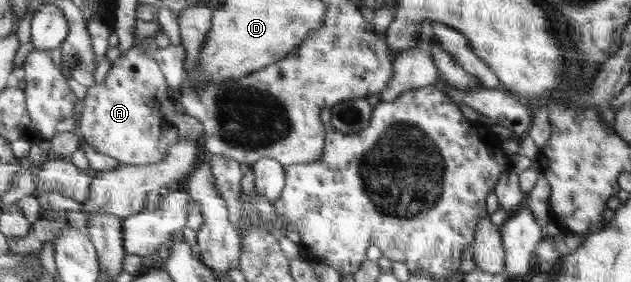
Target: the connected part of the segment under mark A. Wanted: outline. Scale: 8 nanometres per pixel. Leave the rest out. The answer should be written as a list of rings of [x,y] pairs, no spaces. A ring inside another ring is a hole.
[[[142,46],[126,50],[112,62],[101,84],[88,87],[77,129],[96,151],[116,158],[121,165],[135,166],[161,162],[169,147],[180,142],[180,138],[198,140],[204,131],[194,116],[177,112],[152,51]]]

